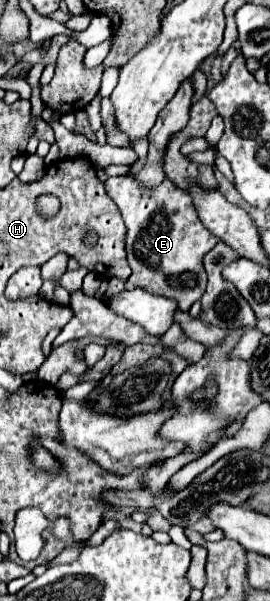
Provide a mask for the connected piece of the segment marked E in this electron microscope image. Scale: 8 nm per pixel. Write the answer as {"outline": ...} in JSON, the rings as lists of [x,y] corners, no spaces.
{"outline":[[[110,177],[104,181],[104,187],[110,195],[110,199],[116,203],[118,211],[122,213],[122,219],[126,223],[126,253],[128,253],[128,263],[132,267],[132,275],[126,281],[128,289],[142,287],[144,291],[152,295],[162,295],[166,299],[176,299],[180,301],[180,309],[188,311],[192,303],[200,301],[204,295],[206,287],[206,271],[202,267],[202,257],[220,241],[216,235],[212,235],[198,219],[194,211],[194,203],[190,195],[176,187],[170,179],[164,179],[162,185],[156,189],[142,189],[138,183],[130,177]]]}

